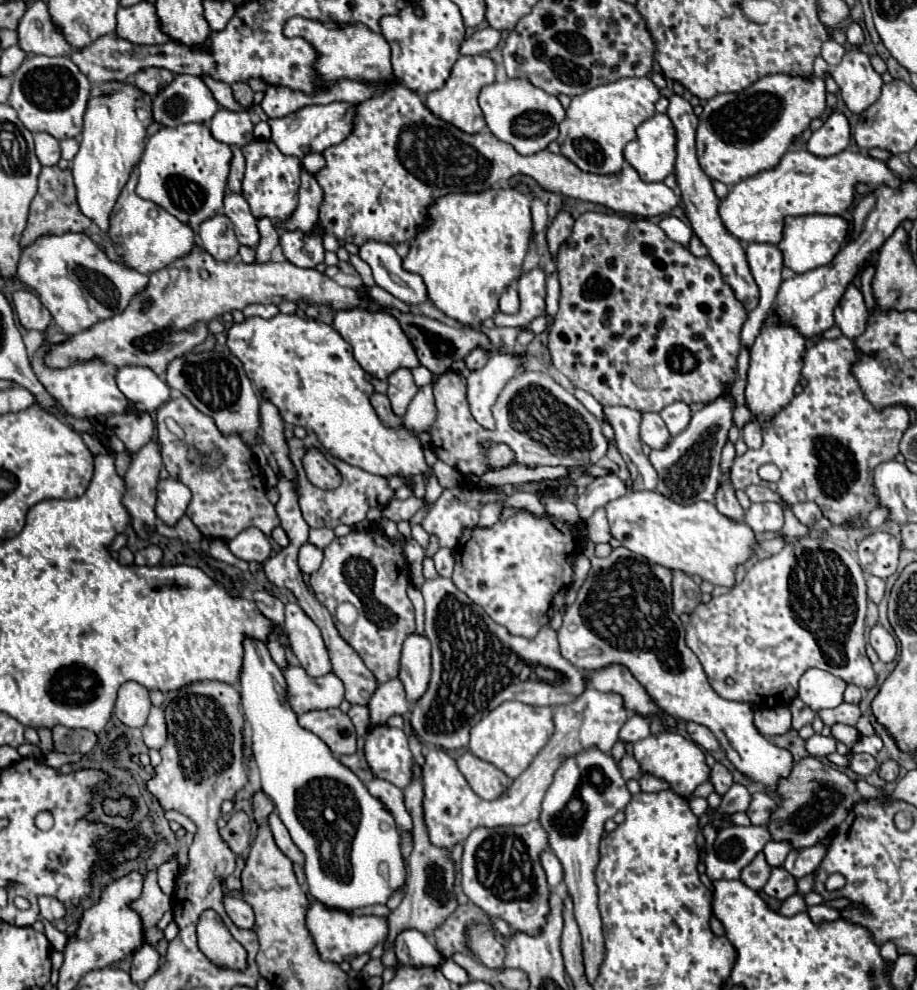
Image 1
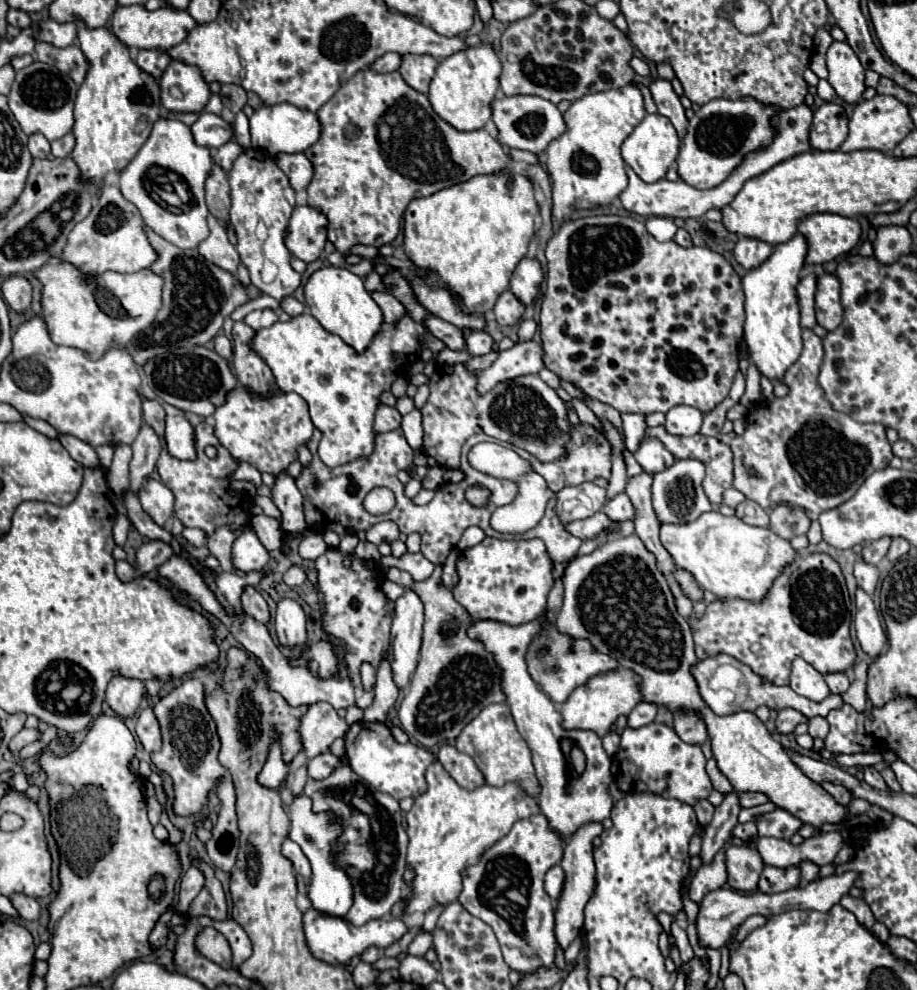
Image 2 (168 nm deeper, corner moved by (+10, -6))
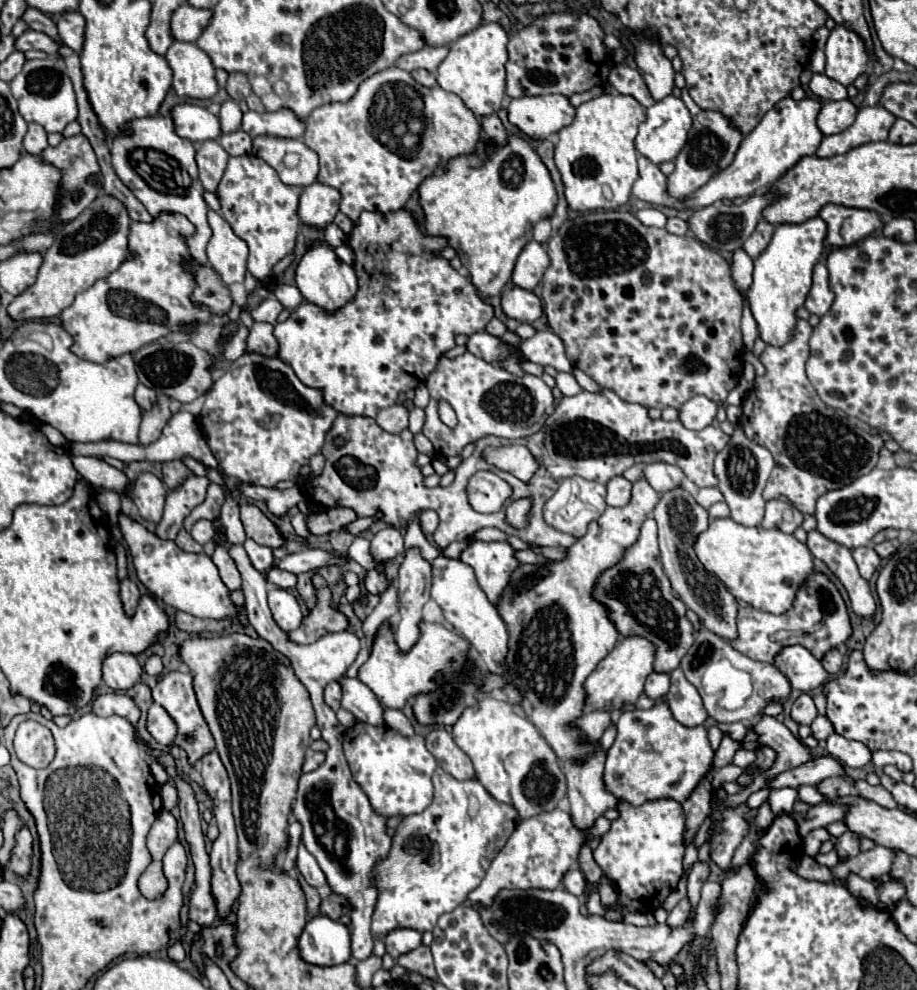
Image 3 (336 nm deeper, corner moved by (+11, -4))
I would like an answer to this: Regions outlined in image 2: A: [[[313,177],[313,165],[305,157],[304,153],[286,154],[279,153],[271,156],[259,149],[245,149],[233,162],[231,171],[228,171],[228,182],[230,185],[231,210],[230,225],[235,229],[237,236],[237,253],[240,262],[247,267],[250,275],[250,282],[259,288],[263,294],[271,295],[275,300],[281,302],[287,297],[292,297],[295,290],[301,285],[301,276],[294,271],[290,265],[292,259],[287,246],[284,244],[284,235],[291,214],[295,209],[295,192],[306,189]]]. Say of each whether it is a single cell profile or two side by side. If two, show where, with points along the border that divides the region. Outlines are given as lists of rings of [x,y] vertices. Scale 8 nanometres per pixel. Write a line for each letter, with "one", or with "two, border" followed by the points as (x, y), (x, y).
A: two, border (274, 156), (274, 163), (287, 177), (290, 186), (295, 191)

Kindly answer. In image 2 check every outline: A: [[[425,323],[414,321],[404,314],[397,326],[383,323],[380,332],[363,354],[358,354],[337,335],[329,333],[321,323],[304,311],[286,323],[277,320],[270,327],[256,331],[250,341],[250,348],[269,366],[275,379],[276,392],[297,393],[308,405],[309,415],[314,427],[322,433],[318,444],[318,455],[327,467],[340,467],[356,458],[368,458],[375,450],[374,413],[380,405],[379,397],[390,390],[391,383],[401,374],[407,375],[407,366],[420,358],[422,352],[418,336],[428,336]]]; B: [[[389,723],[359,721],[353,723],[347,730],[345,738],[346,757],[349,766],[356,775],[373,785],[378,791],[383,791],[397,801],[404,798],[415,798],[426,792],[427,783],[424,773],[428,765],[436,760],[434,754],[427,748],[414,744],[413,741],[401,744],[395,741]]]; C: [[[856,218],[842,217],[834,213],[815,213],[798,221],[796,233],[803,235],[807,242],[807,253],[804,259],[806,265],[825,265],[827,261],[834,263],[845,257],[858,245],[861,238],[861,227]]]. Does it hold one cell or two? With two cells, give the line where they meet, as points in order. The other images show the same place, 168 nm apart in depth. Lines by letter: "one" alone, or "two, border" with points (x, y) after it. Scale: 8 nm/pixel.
A: one
B: one
C: one

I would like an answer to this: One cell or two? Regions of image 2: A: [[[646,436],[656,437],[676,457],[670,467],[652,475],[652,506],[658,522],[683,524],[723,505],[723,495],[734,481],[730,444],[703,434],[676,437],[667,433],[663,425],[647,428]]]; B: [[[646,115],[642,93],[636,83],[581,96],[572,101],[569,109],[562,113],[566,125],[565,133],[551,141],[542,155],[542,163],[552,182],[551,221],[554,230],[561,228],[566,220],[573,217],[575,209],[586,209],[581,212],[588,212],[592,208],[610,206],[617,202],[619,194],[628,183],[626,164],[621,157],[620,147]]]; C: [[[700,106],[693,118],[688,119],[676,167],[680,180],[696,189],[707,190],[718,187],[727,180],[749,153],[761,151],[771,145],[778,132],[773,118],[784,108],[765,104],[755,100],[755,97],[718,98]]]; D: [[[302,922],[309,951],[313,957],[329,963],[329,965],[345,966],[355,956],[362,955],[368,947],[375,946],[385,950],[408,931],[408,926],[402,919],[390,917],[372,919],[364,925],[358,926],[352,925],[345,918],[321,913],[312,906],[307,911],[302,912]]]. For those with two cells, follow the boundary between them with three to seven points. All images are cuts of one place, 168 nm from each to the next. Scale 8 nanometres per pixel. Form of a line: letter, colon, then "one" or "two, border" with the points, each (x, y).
A: two, border (676, 460), (689, 457), (695, 458), (703, 464), (702, 489), (713, 508)
B: one
C: one
D: one

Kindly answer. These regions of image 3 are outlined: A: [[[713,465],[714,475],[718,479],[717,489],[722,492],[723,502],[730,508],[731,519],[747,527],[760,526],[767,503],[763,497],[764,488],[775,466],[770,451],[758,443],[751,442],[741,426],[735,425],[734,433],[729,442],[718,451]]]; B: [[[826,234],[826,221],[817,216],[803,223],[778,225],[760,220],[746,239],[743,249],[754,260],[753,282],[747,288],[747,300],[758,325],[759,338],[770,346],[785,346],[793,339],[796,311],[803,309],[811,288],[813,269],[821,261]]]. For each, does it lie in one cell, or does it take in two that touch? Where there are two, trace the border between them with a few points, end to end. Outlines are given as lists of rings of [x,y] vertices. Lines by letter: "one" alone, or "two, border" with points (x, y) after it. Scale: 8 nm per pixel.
A: one
B: two, border (775, 225), (767, 245), (752, 259)

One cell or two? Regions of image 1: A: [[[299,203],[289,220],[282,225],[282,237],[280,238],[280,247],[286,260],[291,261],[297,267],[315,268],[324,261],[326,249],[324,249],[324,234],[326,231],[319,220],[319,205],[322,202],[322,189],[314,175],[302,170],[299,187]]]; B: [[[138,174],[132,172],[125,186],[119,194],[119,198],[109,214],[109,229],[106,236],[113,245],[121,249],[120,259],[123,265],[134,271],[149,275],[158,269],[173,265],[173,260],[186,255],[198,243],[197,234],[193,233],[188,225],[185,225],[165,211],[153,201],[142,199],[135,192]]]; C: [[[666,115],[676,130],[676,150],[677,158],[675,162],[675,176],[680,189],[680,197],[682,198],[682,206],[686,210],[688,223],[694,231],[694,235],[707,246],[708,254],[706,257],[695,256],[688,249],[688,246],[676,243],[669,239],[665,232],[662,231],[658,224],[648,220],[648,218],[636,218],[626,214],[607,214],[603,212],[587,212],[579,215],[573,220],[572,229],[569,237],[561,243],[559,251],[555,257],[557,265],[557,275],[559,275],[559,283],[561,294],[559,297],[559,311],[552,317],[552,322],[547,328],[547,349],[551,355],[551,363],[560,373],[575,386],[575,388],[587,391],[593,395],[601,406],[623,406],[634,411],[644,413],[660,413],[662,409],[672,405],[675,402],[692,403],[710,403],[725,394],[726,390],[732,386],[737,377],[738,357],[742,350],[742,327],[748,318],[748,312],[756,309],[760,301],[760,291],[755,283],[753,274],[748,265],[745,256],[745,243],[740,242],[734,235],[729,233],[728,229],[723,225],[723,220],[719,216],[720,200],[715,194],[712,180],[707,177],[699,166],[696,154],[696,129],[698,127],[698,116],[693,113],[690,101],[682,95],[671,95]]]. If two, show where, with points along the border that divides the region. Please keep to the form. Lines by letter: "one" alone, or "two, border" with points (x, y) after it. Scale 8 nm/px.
A: two, border (318, 222), (310, 231), (298, 229), (283, 230)
B: one
C: two, border (708, 253), (718, 266), (724, 280), (731, 287), (734, 295), (743, 304), (747, 312)

